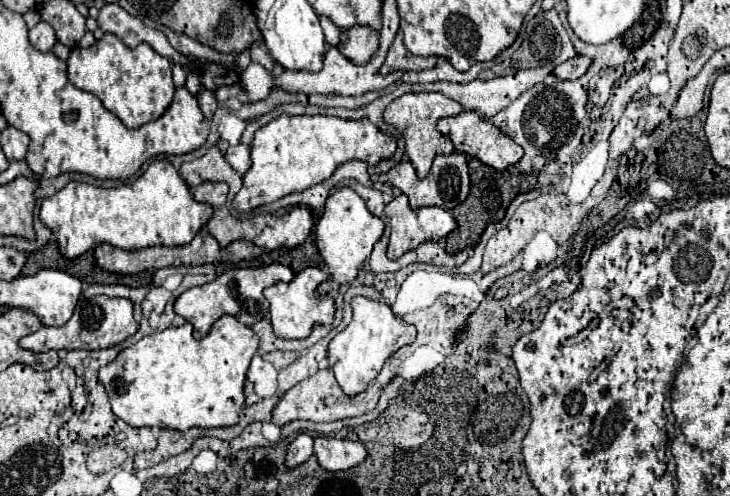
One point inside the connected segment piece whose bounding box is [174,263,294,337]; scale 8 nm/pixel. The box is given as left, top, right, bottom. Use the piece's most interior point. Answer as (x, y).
(238, 292)

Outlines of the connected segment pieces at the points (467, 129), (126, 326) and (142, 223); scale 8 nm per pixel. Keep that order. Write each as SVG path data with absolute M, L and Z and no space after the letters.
M464 111L452 117L444 117L438 121L438 131L446 137L450 137L450 141L454 143L456 151L478 157L484 165L494 167L496 171L506 169L508 165L514 165L522 159L524 151L520 145L516 145L508 135L504 135L498 127L494 127L490 121L484 121L482 117L478 117L476 111Z
M96 295L96 297L82 297L74 309L74 315L68 323L64 323L62 327L40 327L36 333L26 335L20 339L20 345L24 349L30 349L34 353L44 353L50 349L56 351L74 351L74 349L82 349L82 351L94 351L94 349L108 349L114 347L118 343L122 343L126 337L134 335L138 331L138 323L132 315L132 301L128 299L110 299L104 295Z
M166 159L152 161L136 181L112 189L70 181L54 197L44 199L40 207L40 221L52 229L66 259L76 259L102 243L128 251L154 245L186 245L210 217L212 207L192 199L188 185Z

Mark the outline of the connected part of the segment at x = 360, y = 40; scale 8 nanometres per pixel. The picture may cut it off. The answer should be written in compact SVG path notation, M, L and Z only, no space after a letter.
M360 25L352 27L342 33L338 49L352 63L366 63L378 49L378 31Z

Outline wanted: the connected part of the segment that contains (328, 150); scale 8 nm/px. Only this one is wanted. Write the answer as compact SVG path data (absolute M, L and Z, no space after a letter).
M280 115L256 131L250 149L252 167L244 175L244 185L234 197L232 205L238 211L252 211L264 203L272 203L288 193L304 191L328 179L338 165L346 161L364 161L378 165L382 159L392 157L396 139L378 131L368 119L346 121L326 115Z

